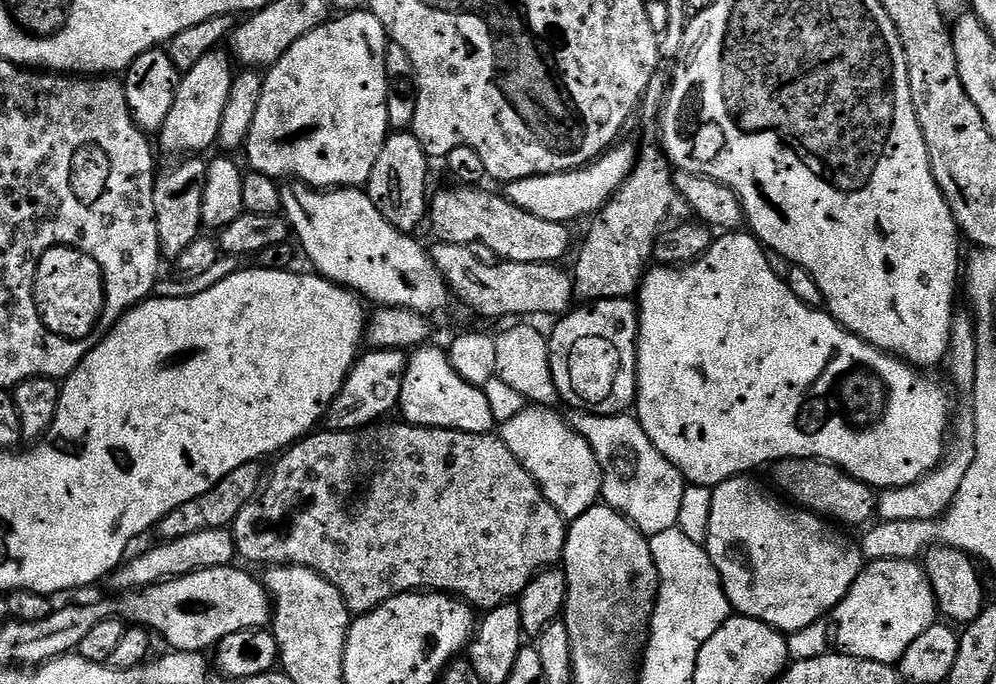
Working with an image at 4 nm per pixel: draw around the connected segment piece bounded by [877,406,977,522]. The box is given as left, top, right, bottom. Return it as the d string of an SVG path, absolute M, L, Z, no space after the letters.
M964 406L958 420L952 424L952 439L954 444L949 445L947 456L941 461L939 467L928 472L918 482L910 487L889 488L881 491L877 497L877 515L884 521L930 521L938 520L947 509L955 503L958 490L966 478L966 471L974 462L977 454L976 427L971 407Z

